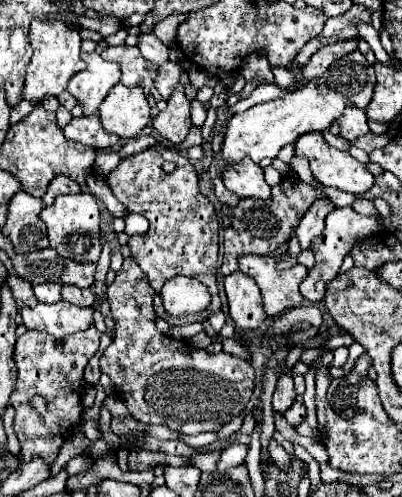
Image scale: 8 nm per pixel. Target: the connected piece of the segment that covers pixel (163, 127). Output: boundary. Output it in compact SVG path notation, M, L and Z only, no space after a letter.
M176 85L174 93L168 99L168 107L160 111L158 117L154 117L152 125L158 131L158 135L170 141L172 145L180 145L186 139L192 121L190 121L190 101L186 99L182 85Z

